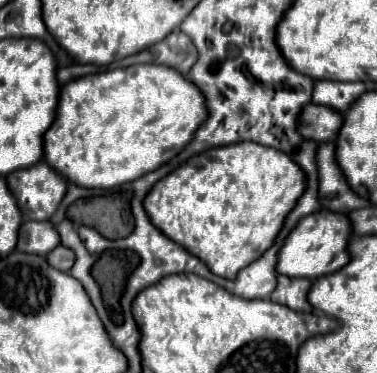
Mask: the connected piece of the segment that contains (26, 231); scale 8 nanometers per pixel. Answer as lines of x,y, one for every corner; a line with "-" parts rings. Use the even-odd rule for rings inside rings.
27,220
27,222
21,224
17,250
27,252
27,254
45,256
55,246
59,246
59,234
57,234
57,228
51,222

